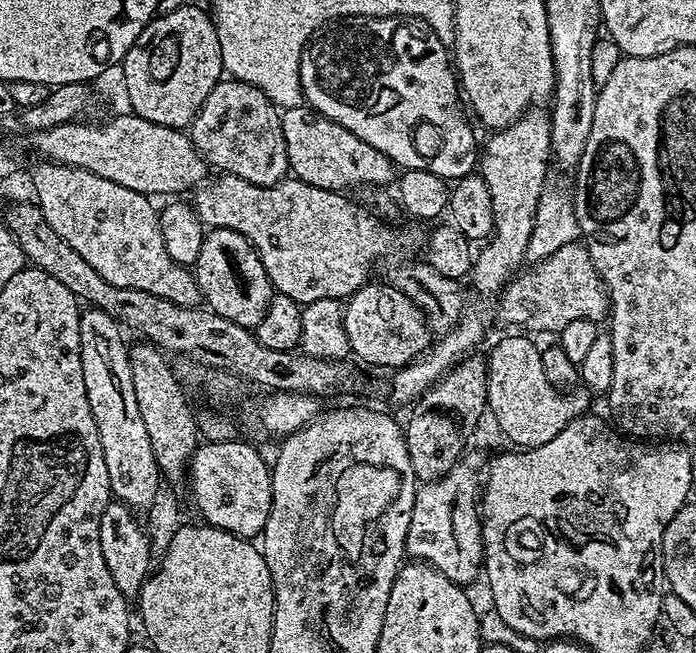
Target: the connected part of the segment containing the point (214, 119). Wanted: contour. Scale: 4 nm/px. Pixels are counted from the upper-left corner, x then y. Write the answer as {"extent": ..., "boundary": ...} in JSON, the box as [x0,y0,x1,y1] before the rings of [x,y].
{"extent":[190,79,289,186],"boundary":[[[221,79],[206,94],[202,110],[190,125],[192,144],[213,169],[229,176],[246,178],[258,186],[279,184],[289,175],[286,138],[282,134],[280,112],[254,86],[241,80]]]}

